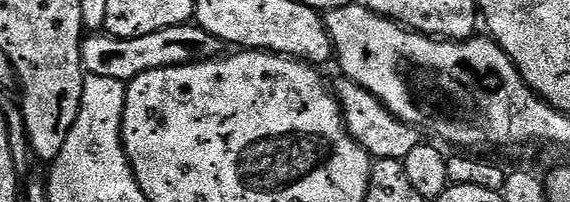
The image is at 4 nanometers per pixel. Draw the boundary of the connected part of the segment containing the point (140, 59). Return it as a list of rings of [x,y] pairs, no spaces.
[[[194,22],[168,26],[164,30],[156,30],[140,38],[116,38],[101,30],[83,39],[82,66],[89,75],[129,82],[148,70],[212,60],[223,55],[223,52],[222,40],[208,34],[208,30],[198,27]]]

